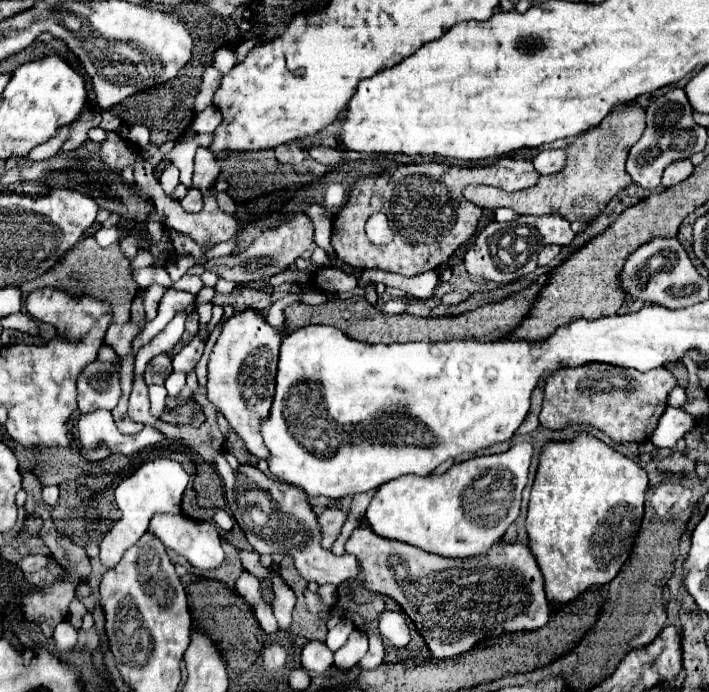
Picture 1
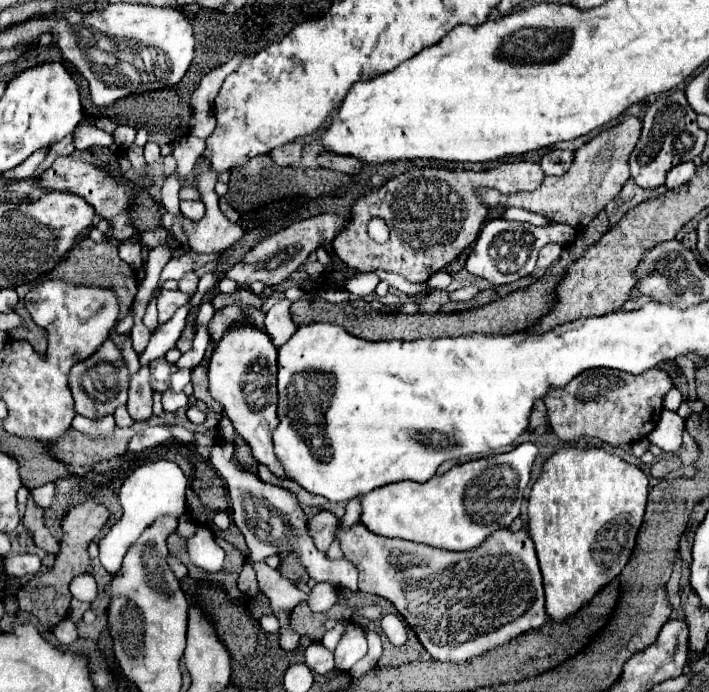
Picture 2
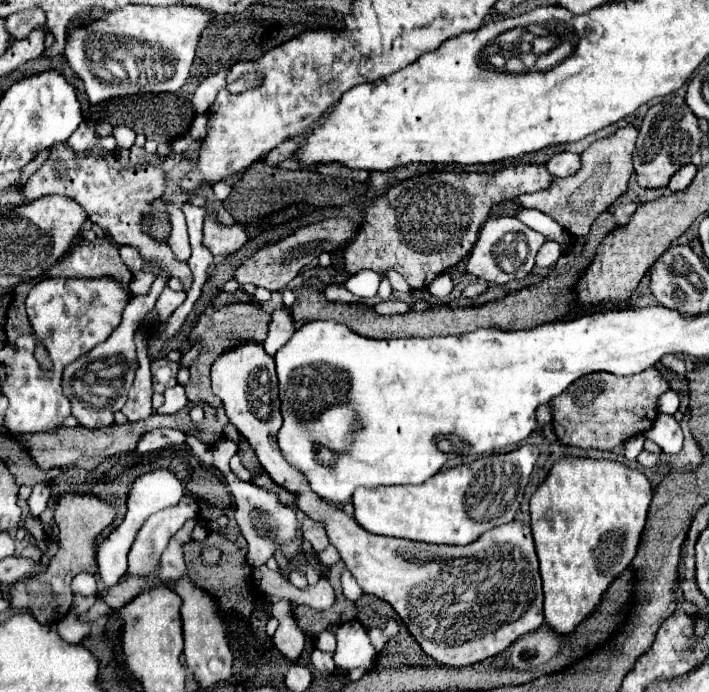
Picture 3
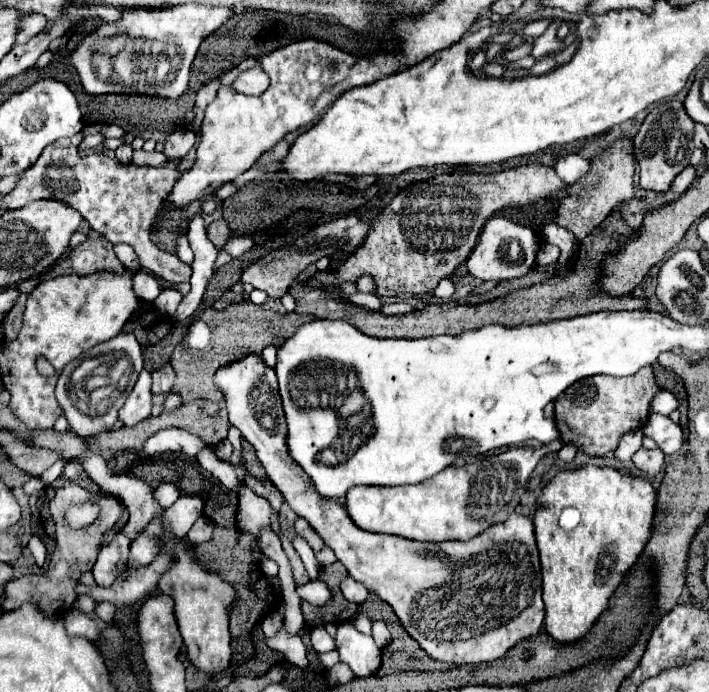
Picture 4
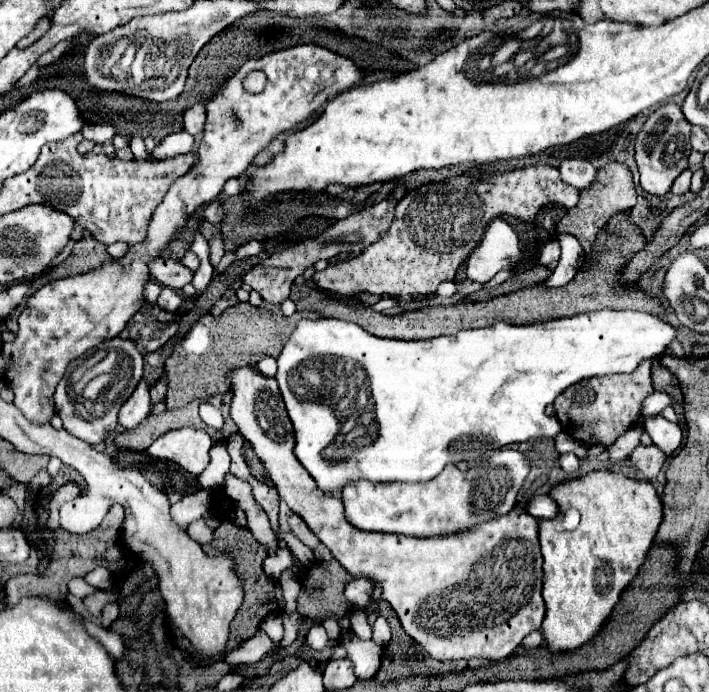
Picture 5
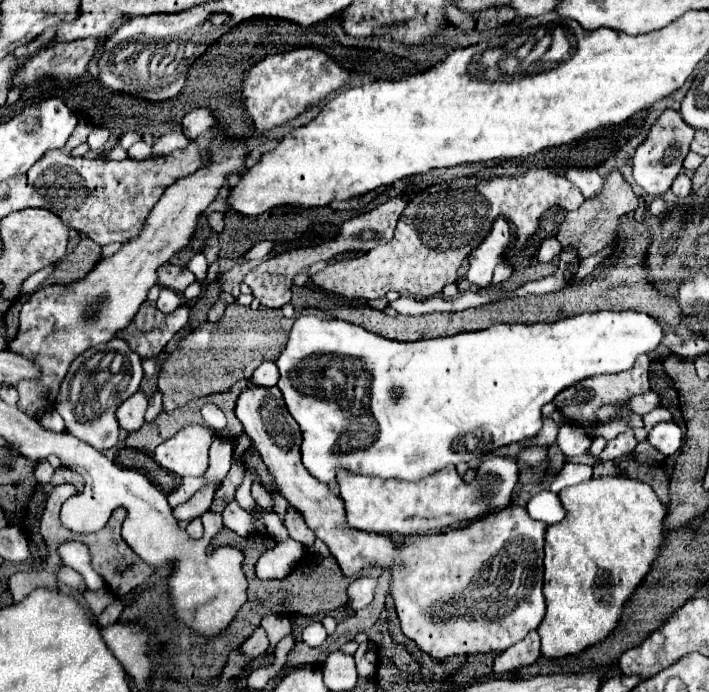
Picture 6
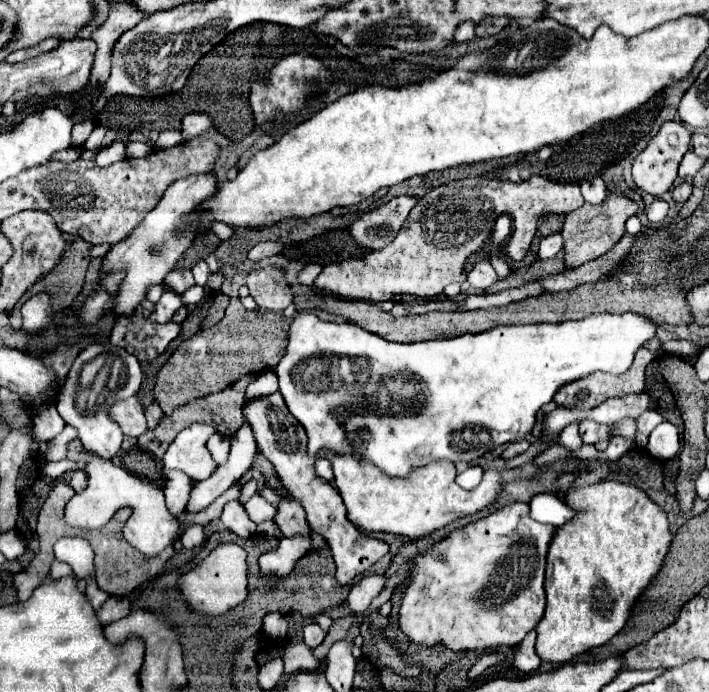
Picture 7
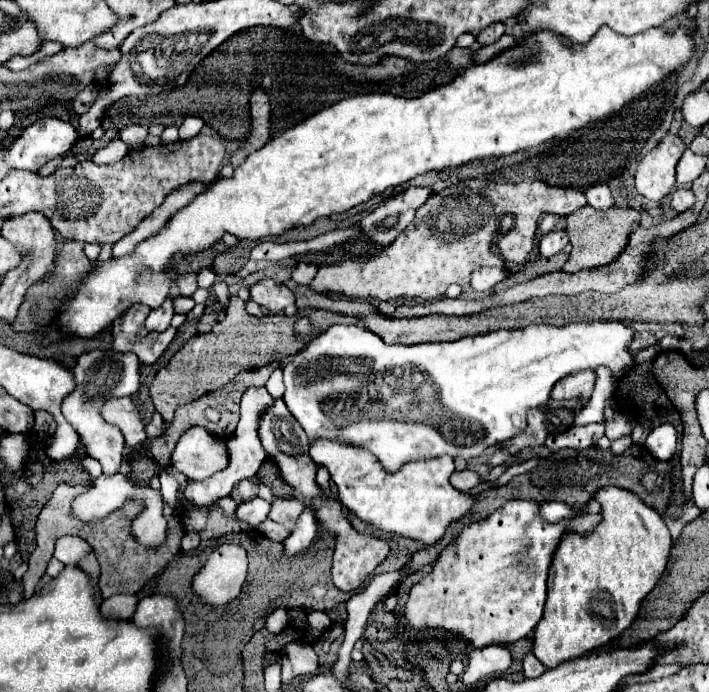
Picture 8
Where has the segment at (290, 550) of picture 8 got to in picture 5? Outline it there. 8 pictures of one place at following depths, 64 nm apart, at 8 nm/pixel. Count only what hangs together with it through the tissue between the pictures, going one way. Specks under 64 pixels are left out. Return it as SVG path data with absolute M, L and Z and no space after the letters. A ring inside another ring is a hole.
M278 550L276 556L267 556L262 563L264 573L274 581L279 580L284 568L290 568L290 552L288 550L284 550L284 554L282 554L282 550Z

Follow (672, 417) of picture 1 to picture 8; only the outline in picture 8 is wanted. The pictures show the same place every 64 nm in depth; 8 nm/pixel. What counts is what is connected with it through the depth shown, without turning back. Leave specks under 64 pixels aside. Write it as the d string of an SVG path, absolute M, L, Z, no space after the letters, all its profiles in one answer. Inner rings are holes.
M672 424L656 426L646 440L646 448L658 460L670 460L676 452L676 446L678 446L678 436Z

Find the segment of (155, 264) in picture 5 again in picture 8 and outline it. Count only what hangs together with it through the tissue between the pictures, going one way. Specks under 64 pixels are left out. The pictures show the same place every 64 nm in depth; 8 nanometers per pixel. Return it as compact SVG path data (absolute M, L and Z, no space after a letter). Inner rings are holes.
M180 274L180 276L174 280L174 284L176 284L176 288L178 288L178 294L182 294L182 296L190 296L190 294L194 294L194 290L198 288L194 274Z

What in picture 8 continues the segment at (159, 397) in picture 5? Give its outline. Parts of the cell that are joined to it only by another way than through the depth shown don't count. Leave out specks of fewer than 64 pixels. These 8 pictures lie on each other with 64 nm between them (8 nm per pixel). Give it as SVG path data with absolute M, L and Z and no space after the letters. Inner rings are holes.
M154 412L154 414L152 414L152 420L146 424L146 434L148 434L150 438L154 438L154 436L158 436L162 430L164 430L164 420L162 420L162 416L160 416L158 412Z

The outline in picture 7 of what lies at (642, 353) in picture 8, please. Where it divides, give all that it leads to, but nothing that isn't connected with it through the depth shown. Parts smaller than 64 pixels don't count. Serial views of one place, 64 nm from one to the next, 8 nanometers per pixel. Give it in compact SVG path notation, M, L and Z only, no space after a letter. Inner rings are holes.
M642 348L636 358L634 358L634 364L628 372L620 374L620 376L612 376L612 374L604 374L604 372L594 372L590 376L584 376L580 380L574 380L570 384L564 384L556 396L554 396L554 402L558 406L564 406L564 408L580 408L580 410L588 410L588 408L594 408L598 404L602 404L604 400L608 398L622 398L622 396L628 396L628 394L640 394L644 392L644 384L646 384L646 378L644 378L644 370L646 366L654 360L654 354L646 348Z

